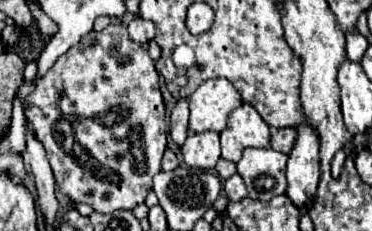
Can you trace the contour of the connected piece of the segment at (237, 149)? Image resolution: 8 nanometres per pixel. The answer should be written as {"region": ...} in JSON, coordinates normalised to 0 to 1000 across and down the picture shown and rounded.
{"region":[[[653,446],[621,489],[610,550],[594,567],[594,680],[637,706],[664,636],[723,636],[723,541],[680,455]]]}

